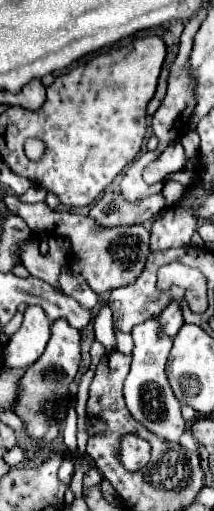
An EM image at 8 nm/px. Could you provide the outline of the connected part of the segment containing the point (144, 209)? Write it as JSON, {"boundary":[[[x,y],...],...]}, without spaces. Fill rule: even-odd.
{"boundary":[[[114,186],[106,188],[90,208],[90,216],[102,226],[132,226],[152,220],[164,210],[164,196],[154,194],[136,204],[126,202]]]}

